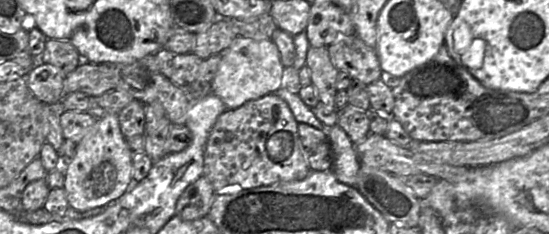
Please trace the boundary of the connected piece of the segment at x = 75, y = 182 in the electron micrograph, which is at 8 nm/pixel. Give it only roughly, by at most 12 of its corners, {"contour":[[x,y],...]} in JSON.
{"contour":[[118,115],[97,119],[64,165],[69,207],[106,207],[133,185]]}

